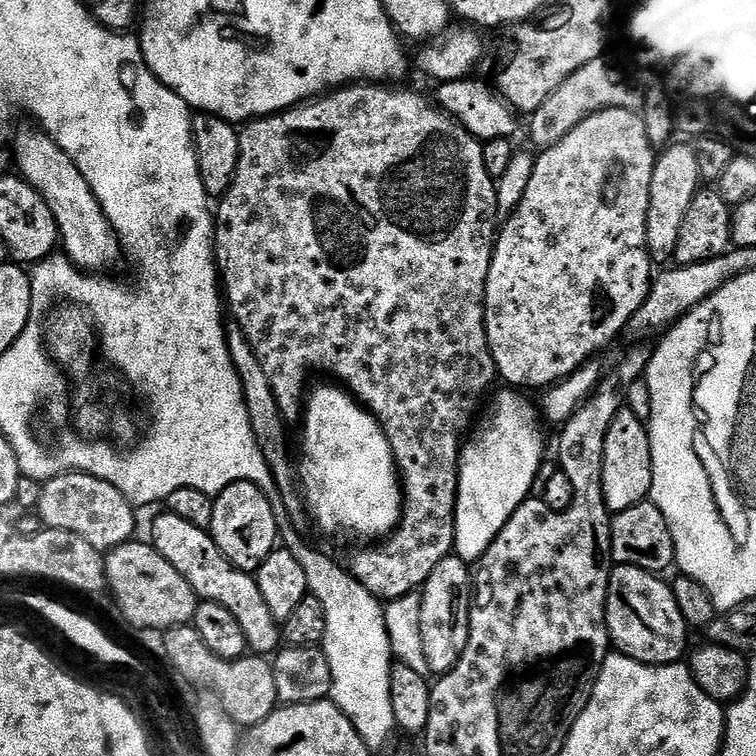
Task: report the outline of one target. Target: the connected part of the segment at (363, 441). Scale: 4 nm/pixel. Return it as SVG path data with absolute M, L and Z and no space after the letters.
M327 383L311 389L302 412L304 457L298 460L298 476L302 481L304 503L314 524L316 520L317 526L328 536L353 532L364 542L383 541L400 525L400 514L404 511L404 493L390 442L376 417L351 392L335 383Z

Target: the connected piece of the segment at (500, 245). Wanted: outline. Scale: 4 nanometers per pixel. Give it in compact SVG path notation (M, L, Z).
M607 108L602 112L590 114L590 118L586 118L582 122L578 122L578 126L574 126L574 130L570 130L570 134L566 134L566 138L562 138L562 142L555 144L553 148L545 148L536 156L536 165L534 166L534 174L530 174L530 186L526 186L526 194L522 194L522 202L518 202L518 206L512 211L511 216L503 221L502 227L499 229L496 242L492 250L492 261L490 262L490 270L488 271L488 281L486 282L486 294L484 295L484 325L486 326L486 334L488 335L488 345L492 351L492 357L496 363L496 370L501 381L505 380L505 385L511 386L516 390L525 390L524 388L540 388L539 390L547 390L554 384L565 380L567 376L579 370L583 364L595 354L600 352L619 332L623 333L628 327L630 318L634 318L634 314L638 310L638 306L642 306L642 302L646 302L649 290L652 289L652 281L654 279L654 261L648 254L648 243L646 242L646 214L650 210L650 178L652 171L656 165L657 153L654 151L652 144L646 138L646 126L643 119L635 111L628 108Z

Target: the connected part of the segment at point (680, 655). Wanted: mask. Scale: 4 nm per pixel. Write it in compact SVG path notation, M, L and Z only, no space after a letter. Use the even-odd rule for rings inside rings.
M625 564L615 565L608 579L608 597L606 598L606 622L608 623L608 634L610 644L613 649L621 656L629 656L631 660L637 660L643 664L674 664L685 659L684 647L688 644L690 629L688 623L682 618L682 610L678 610L678 602L674 602L674 594L667 583L663 584L661 577L655 572L647 572L638 566L626 566Z

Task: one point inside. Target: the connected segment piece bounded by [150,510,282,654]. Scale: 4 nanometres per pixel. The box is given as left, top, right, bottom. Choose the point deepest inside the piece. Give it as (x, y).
(190, 549)

